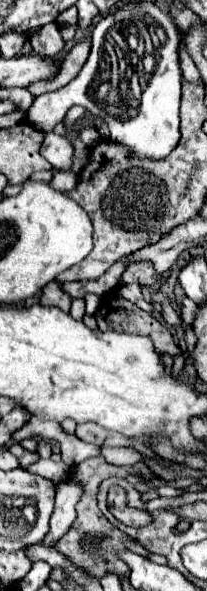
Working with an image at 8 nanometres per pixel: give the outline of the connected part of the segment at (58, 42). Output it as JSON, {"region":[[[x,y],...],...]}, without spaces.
{"region":[[[48,23],[46,27],[38,29],[32,35],[30,43],[34,47],[34,53],[46,55],[48,59],[54,57],[54,55],[58,55],[58,53],[62,53],[62,49],[66,45],[64,39],[62,39],[62,35],[60,35],[60,27],[56,23]]]}

